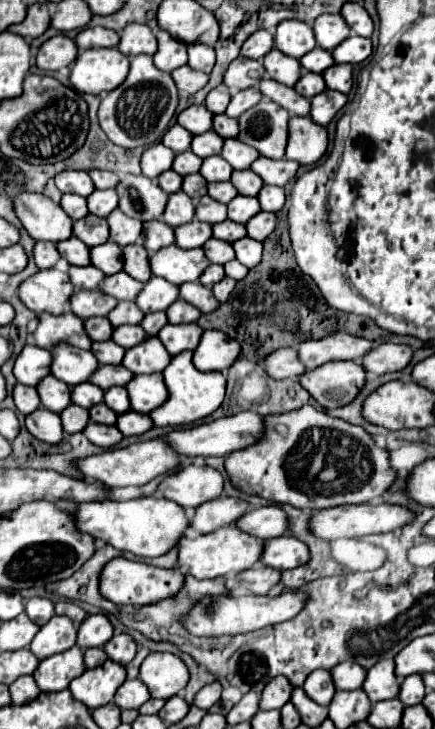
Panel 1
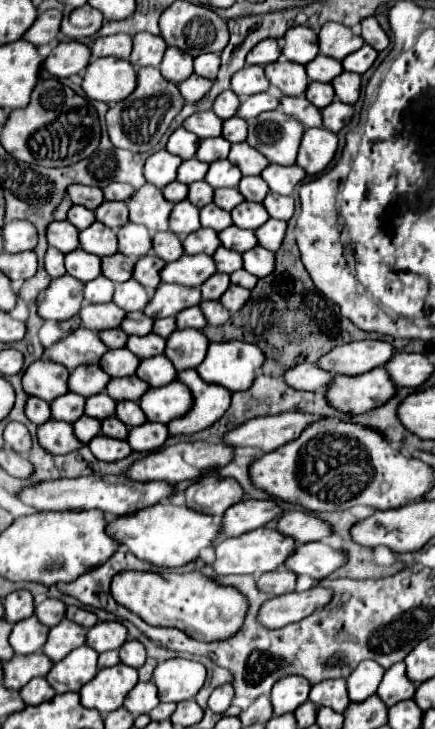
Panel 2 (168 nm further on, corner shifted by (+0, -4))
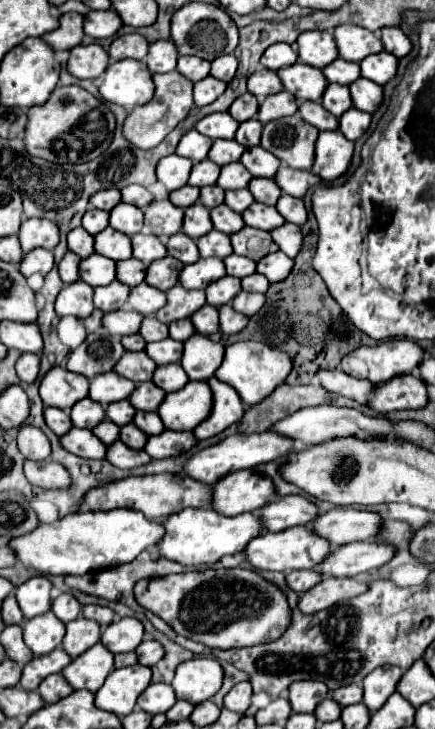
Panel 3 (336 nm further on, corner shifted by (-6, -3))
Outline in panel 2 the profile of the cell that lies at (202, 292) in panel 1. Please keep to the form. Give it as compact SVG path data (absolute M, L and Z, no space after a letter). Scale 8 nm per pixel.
M202 300L198 306L204 312L208 324L220 326L220 324L224 324L230 318L230 312L218 300Z

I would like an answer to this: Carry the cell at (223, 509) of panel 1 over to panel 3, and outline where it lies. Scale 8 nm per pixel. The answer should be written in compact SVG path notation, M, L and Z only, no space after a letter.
M300 495L278 497L266 507L260 509L260 517L264 519L264 527L268 531L284 531L296 525L310 525L320 515L320 509Z

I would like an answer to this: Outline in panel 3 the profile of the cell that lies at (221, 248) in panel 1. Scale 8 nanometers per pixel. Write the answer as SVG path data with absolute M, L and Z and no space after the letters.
M230 255L228 259L224 259L226 263L226 269L228 269L228 275L232 277L246 277L246 275L252 275L256 273L256 261L248 259L248 257L238 257L238 255Z

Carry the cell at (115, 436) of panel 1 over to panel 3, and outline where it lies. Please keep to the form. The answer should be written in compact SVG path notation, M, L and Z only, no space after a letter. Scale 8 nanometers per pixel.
M120 441L108 447L106 459L118 469L134 469L134 467L148 465L152 461L152 457L146 451L132 451L130 447L124 447L124 443Z

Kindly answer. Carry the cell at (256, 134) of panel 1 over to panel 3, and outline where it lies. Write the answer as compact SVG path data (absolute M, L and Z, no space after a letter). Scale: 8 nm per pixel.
M290 115L264 125L262 147L292 169L310 169L314 163L314 143L318 129L304 123L300 115Z

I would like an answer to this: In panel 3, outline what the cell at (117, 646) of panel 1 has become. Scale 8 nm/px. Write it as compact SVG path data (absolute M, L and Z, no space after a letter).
M144 639L140 647L136 647L138 661L146 667L154 667L164 657L164 647L154 639Z

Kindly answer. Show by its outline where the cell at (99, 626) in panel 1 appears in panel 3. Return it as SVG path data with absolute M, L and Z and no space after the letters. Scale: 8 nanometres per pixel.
M124 617L112 621L102 631L102 643L112 653L134 651L144 637L144 625L134 617Z

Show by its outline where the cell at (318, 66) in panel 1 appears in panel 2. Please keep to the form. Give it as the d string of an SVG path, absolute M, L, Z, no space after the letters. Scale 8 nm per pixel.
M318 54L314 58L314 62L306 64L306 72L310 80L316 82L332 82L338 74L342 74L342 64L338 60L330 60L330 56L322 56Z

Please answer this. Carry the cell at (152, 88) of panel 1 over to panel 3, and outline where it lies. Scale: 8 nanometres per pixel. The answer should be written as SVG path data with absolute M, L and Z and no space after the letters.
M178 71L156 73L154 85L156 85L154 99L142 107L136 107L124 121L124 137L140 149L154 149L194 107L194 99L192 99L194 83L190 79L184 79L184 75L180 75Z

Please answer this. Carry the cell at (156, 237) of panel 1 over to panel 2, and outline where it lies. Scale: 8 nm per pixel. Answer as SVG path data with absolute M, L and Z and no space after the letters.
M170 230L154 234L154 238L152 238L152 250L164 262L174 262L174 260L178 260L184 254L180 238L174 232L170 232Z

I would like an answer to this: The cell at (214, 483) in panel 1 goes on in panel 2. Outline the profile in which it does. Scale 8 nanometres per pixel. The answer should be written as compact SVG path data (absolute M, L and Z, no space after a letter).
M204 474L200 480L192 482L184 494L188 508L210 516L222 516L226 508L244 496L234 478L222 478L220 474Z

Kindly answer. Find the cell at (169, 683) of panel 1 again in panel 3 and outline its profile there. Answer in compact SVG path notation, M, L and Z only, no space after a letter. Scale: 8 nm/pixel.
M194 657L178 665L172 687L178 699L198 705L220 691L222 679L224 669L216 659Z

